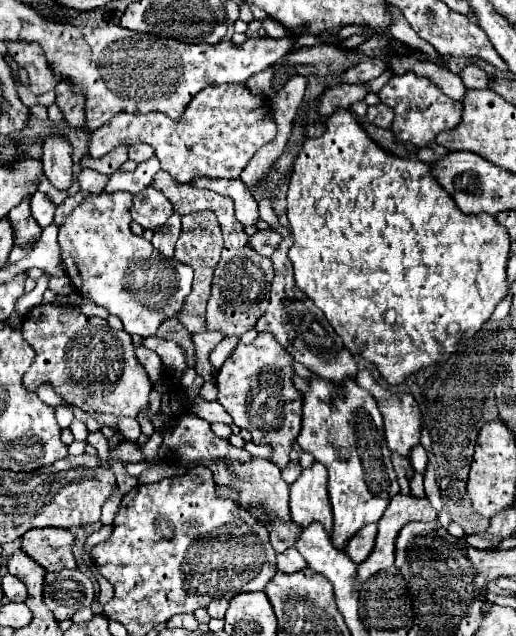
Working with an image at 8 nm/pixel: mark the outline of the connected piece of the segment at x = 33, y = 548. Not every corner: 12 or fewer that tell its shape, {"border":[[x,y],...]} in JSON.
{"border":[[28,530],[20,548],[44,570],[76,568],[68,530]]}

